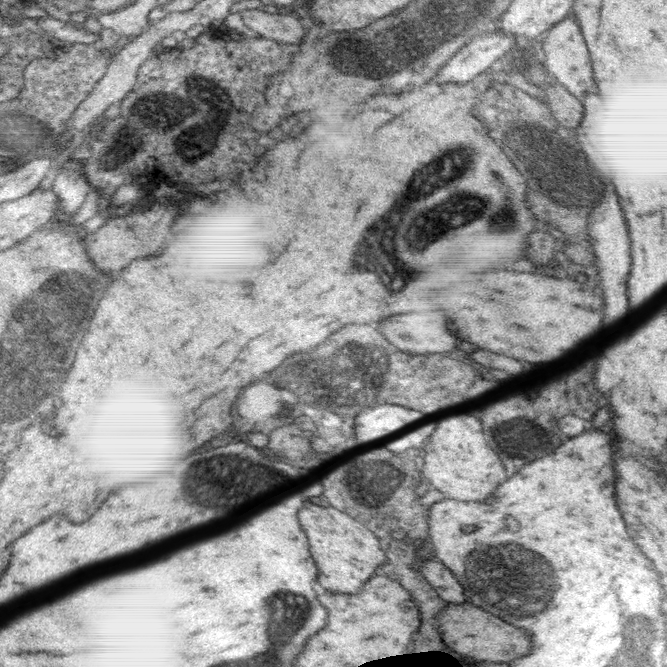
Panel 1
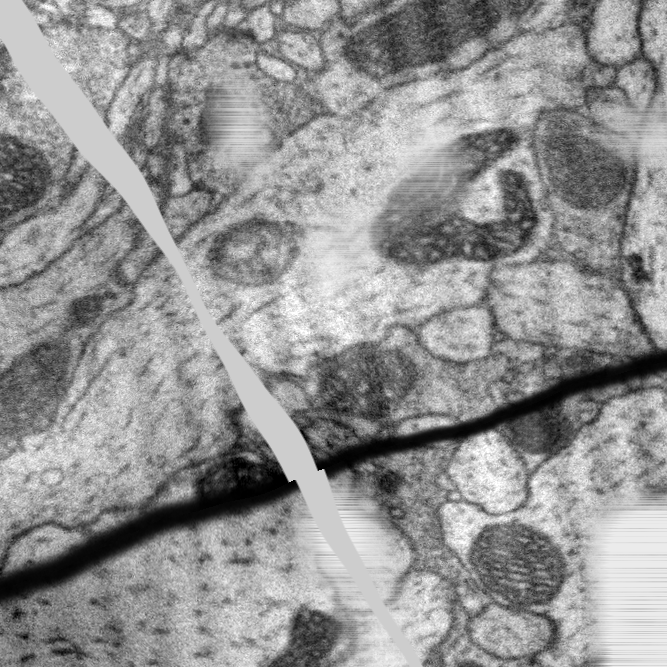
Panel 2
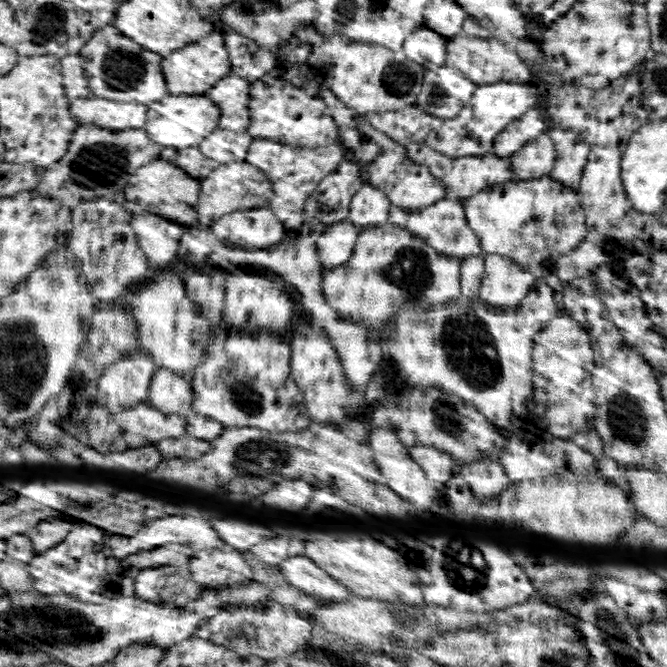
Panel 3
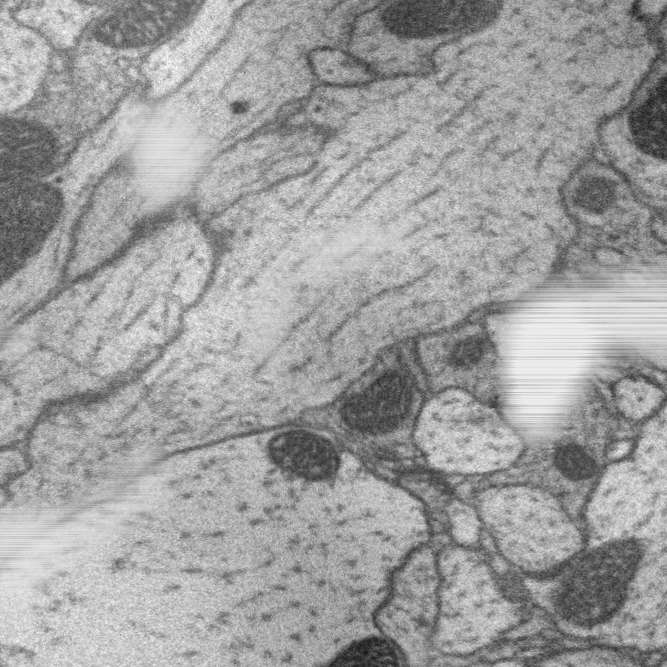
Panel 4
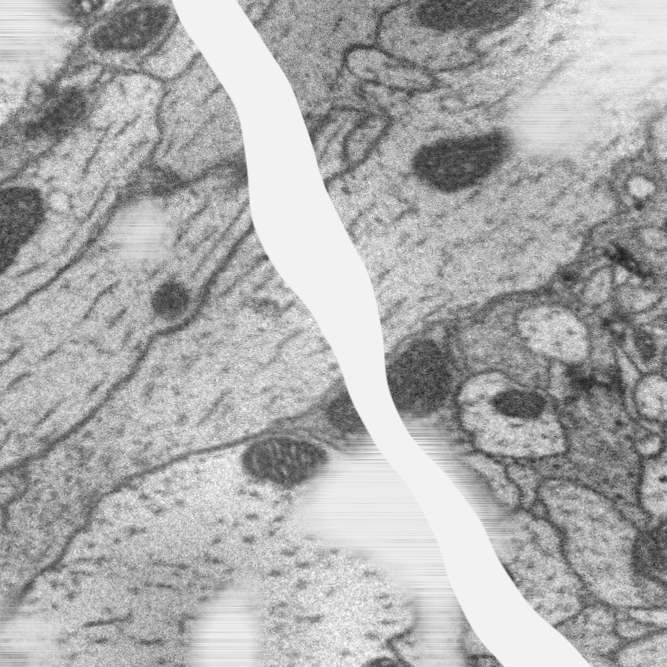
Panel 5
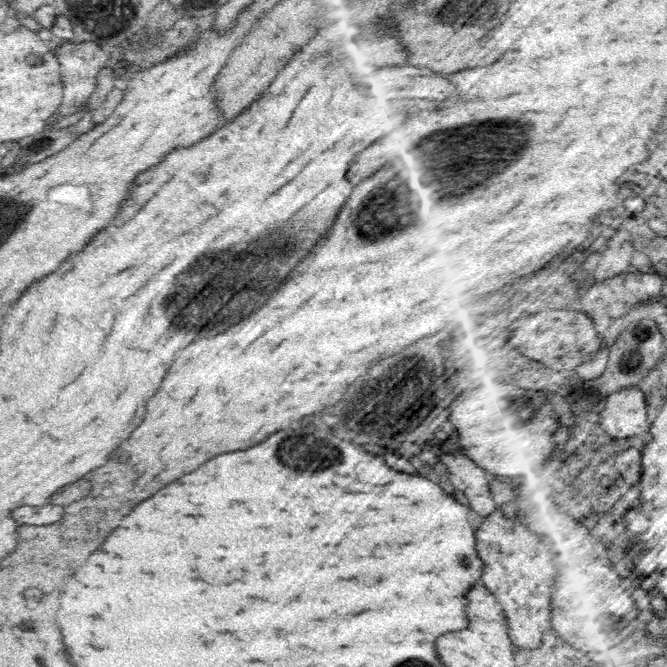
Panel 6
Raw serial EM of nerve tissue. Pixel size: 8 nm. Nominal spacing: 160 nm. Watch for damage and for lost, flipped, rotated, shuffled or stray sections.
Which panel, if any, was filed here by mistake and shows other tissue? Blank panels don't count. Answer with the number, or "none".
3

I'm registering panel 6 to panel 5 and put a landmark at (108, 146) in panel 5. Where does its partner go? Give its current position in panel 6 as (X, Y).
(131, 146)

